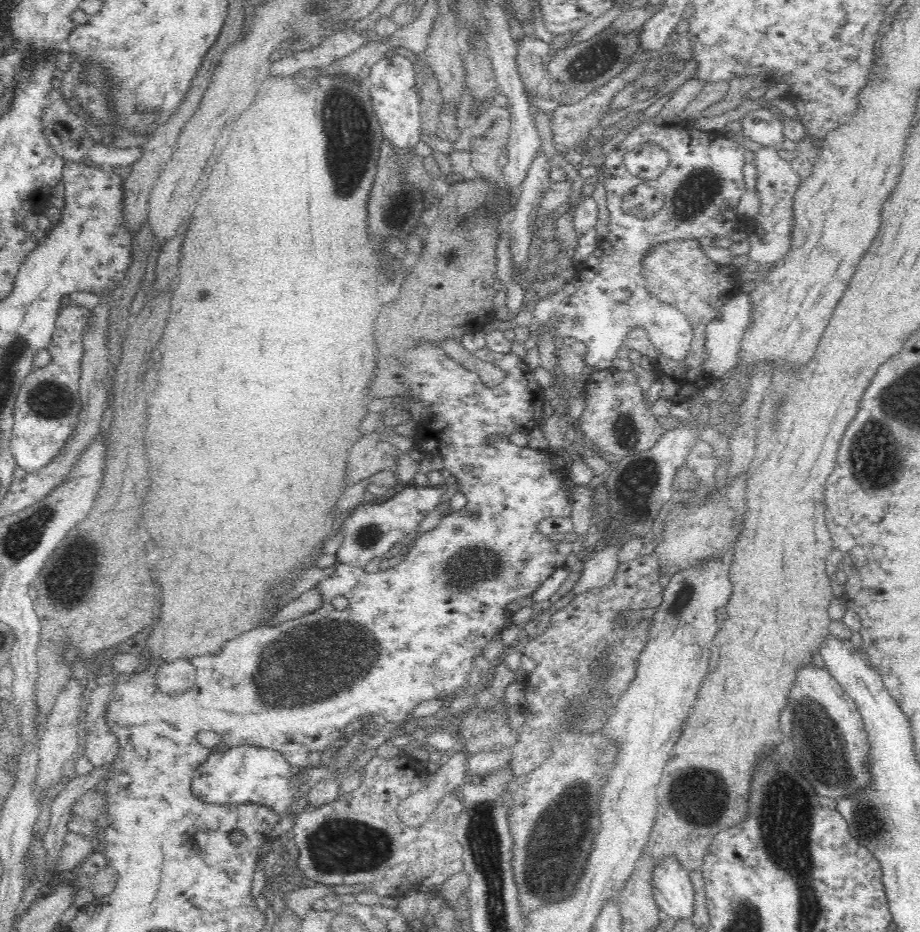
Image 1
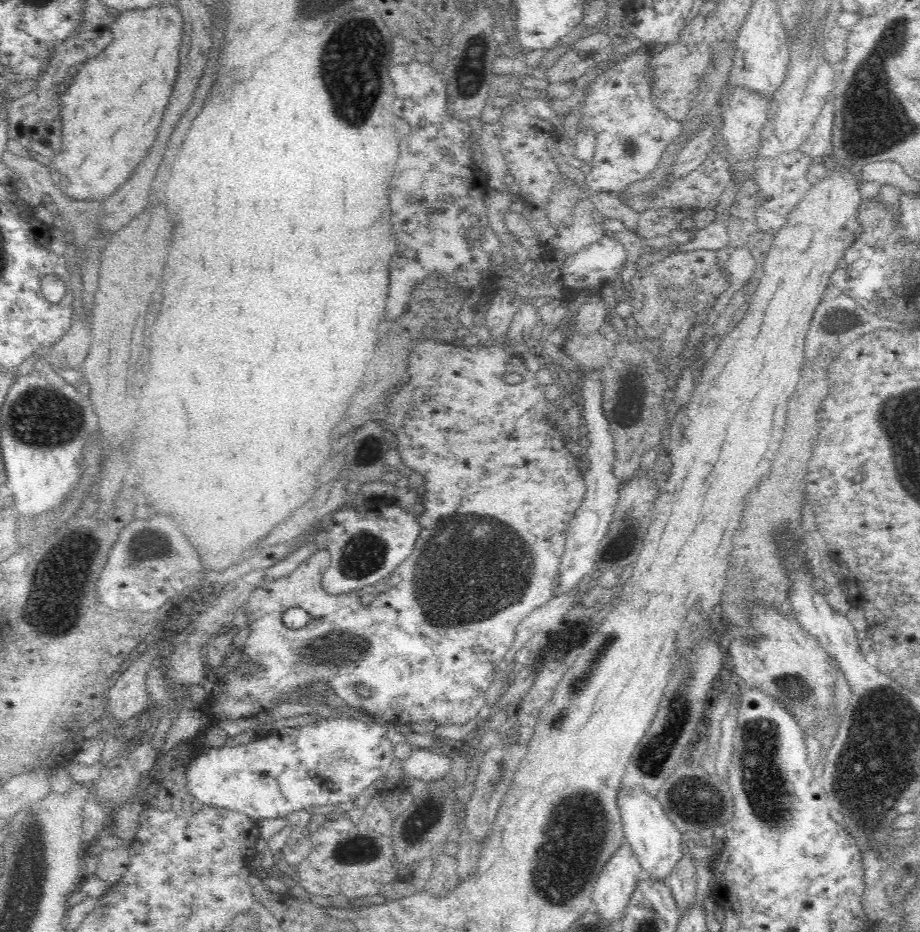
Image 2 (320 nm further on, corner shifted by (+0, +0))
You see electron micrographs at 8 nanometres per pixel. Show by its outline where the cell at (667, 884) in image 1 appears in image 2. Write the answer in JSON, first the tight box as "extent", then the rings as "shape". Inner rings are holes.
{"extent":[618,788,683,880],"shape":[[[620,788],[618,806],[622,810],[624,836],[634,846],[633,853],[638,856],[643,874],[654,879],[666,880],[673,871],[673,866],[683,857],[682,834],[670,818],[664,818],[666,814],[658,800],[650,796],[644,788]]]}

